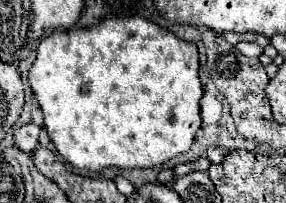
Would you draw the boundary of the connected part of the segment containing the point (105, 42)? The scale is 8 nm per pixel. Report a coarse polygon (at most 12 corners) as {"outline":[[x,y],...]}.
{"outline":[[144,17],[40,41],[28,83],[80,171],[200,129],[198,49]]}

